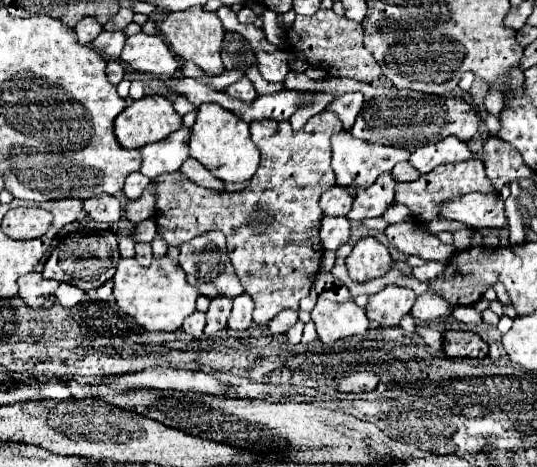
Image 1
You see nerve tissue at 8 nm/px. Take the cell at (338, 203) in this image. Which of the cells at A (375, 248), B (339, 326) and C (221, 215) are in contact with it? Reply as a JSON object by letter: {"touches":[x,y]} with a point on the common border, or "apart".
{"A":"apart","B":"apart","C":{"touches":[320,198]}}

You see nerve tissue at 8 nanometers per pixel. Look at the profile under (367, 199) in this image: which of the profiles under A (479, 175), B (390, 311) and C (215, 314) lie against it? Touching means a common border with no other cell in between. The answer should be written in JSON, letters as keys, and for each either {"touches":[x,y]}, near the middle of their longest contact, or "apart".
{"A":{"touches":[394,192]},"B":"apart","C":"apart"}

